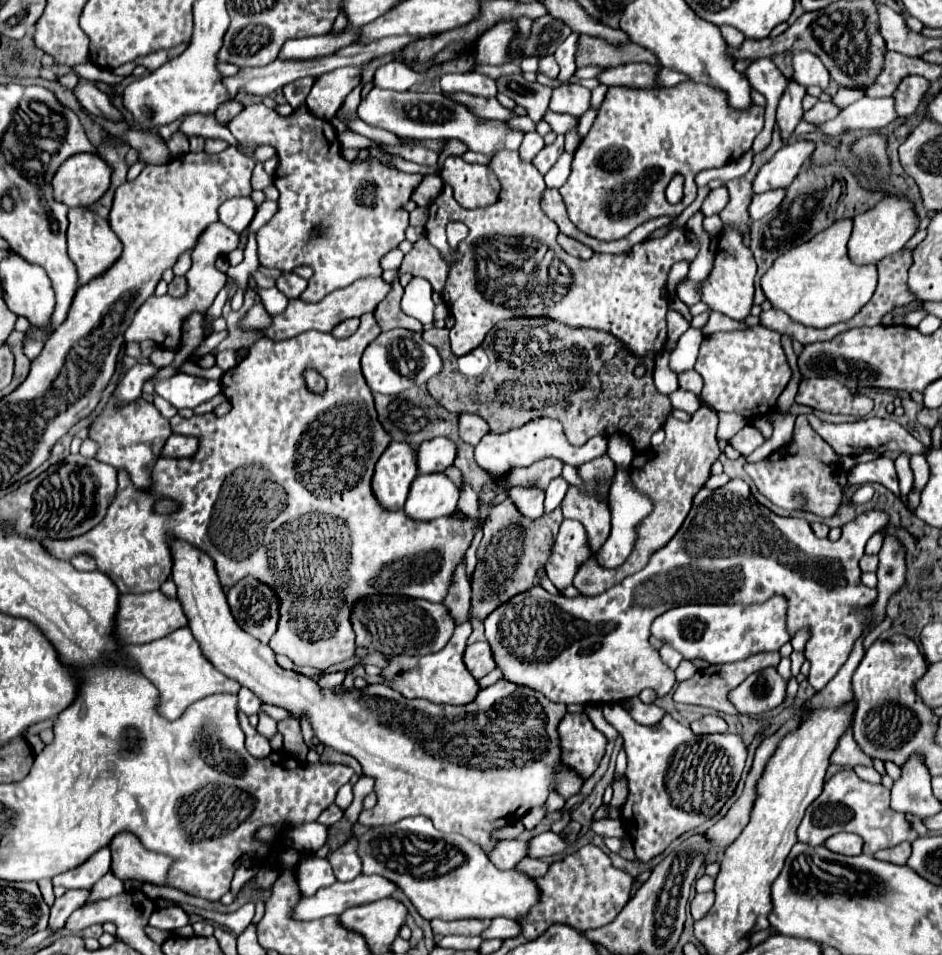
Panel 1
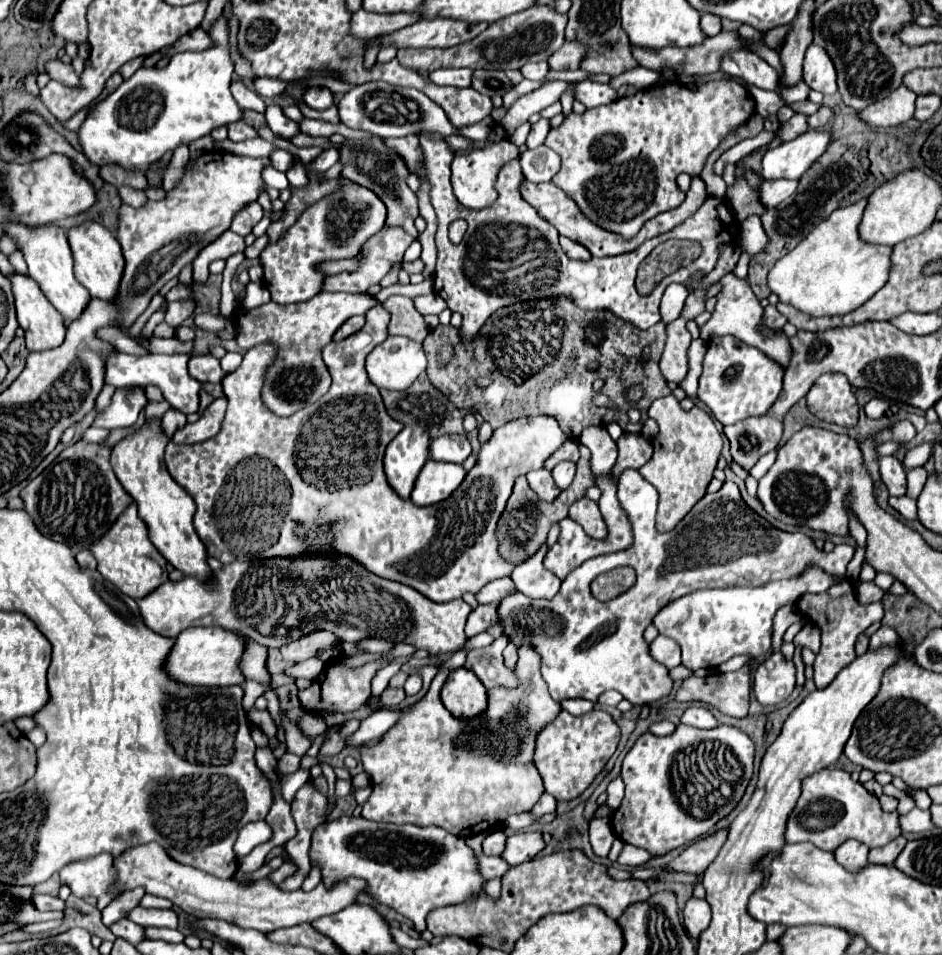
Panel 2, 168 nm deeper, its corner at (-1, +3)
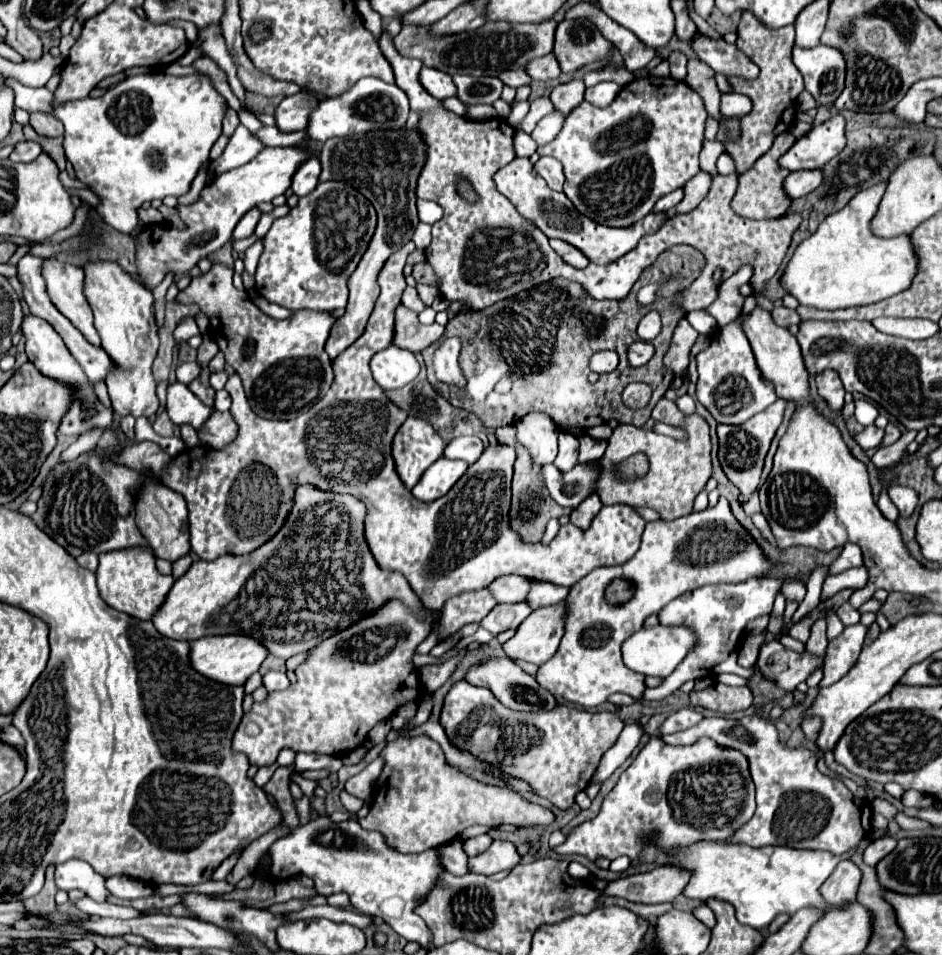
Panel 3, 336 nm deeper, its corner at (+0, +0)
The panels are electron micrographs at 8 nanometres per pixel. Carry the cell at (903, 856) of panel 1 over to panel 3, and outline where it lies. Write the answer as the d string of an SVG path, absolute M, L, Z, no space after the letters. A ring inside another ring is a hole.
M892 836L872 840L864 852L864 862L870 866L876 866L886 854L890 854L894 850L894 846L896 846L896 840Z

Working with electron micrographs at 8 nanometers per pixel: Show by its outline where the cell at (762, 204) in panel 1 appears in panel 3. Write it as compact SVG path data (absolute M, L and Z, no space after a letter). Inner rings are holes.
M800 170L800 172L792 172L784 180L784 190L792 200L796 200L810 194L820 184L822 184L822 170Z

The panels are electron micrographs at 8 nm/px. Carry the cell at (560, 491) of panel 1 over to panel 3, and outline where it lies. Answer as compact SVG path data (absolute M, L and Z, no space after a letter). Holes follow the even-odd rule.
M560 432L560 438L558 438L558 456L556 456L554 464L562 472L568 472L568 470L572 470L572 466L576 462L578 462L578 438L568 434L568 432Z

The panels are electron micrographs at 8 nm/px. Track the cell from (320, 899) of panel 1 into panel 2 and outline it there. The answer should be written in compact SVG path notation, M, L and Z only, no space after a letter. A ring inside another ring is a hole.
M145 843L139 847L129 847L123 851L123 855L115 857L115 891L127 891L135 887L143 887L147 893L157 897L171 899L177 907L183 911L205 919L225 919L229 923L235 923L245 929L257 929L261 933L275 931L281 927L293 927L299 923L311 923L323 915L333 915L347 905L351 905L357 895L363 893L363 881L361 879L345 879L343 883L335 883L335 887L323 887L323 881L313 891L281 891L275 883L269 879L259 879L251 887L241 887L235 879L217 879L209 873L203 873L195 867L175 863L159 847L159 843Z

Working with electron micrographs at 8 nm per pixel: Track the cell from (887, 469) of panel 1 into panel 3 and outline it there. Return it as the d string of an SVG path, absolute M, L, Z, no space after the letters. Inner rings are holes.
M890 486L888 490L890 500L894 502L894 506L900 512L900 518L910 518L918 506L918 492L914 488L908 486Z

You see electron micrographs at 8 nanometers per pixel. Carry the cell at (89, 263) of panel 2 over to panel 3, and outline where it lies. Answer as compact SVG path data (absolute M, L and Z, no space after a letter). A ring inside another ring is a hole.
M98 262L86 264L84 268L84 294L94 312L94 326L102 338L102 348L110 356L114 370L106 376L108 396L112 400L114 414L122 416L144 416L150 418L158 410L156 380L152 376L152 362L158 350L158 330L152 316L152 292L136 284L118 264Z

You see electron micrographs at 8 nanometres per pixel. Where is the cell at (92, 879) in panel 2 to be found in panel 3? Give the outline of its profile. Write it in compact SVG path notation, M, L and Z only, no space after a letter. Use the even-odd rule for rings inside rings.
M66 860L54 870L54 882L58 890L78 888L96 902L102 902L106 900L106 896L110 896L104 886L104 880L106 878L94 872L94 868L84 860Z

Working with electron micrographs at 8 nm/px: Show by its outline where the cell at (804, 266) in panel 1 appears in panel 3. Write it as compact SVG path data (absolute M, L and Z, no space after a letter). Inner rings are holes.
M886 182L858 192L842 212L830 214L818 230L796 248L784 270L782 286L796 296L800 304L840 310L874 304L910 288L910 282L918 272L918 256L914 254L910 236L900 234L894 238L878 238L870 230L870 222L878 212L884 192Z

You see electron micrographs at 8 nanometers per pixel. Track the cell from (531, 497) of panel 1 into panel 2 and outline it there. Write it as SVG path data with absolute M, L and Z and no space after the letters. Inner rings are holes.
M547 469L527 473L527 481L529 481L529 487L539 495L539 499L543 499L547 503L551 503L559 495L557 485L553 483L551 471L547 471Z

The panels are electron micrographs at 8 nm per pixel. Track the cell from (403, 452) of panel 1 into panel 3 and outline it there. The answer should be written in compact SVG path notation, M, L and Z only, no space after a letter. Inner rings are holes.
M406 418L394 436L392 456L396 472L408 490L412 490L424 470L444 454L446 444L448 442L424 418Z

